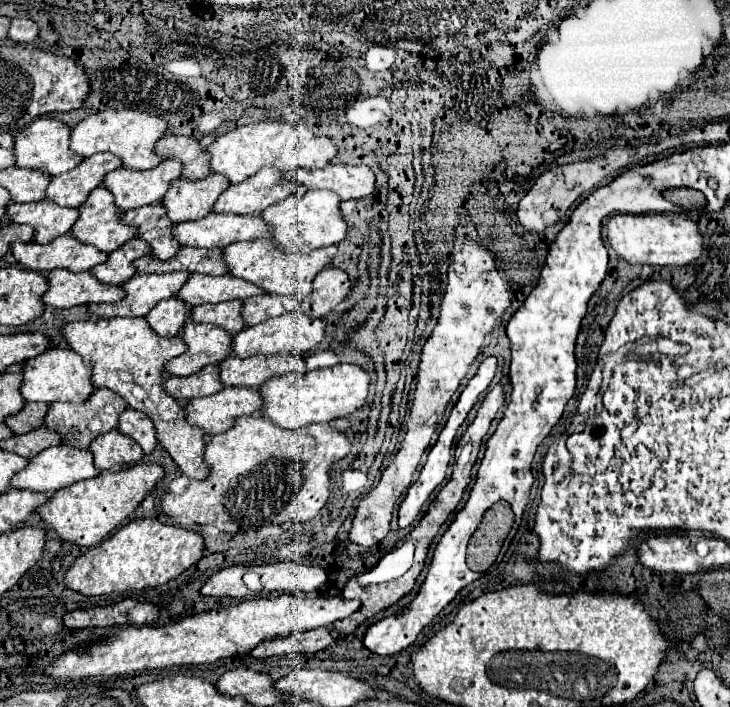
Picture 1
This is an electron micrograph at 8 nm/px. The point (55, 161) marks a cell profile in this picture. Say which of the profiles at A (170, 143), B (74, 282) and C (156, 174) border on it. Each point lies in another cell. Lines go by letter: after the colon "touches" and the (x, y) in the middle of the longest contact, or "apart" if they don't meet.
A: apart
B: apart
C: apart

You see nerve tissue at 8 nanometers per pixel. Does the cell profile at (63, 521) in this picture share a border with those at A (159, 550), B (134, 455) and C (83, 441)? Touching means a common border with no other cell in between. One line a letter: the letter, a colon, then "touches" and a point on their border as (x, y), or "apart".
A: touches (98, 544)
B: touches (132, 463)
C: apart

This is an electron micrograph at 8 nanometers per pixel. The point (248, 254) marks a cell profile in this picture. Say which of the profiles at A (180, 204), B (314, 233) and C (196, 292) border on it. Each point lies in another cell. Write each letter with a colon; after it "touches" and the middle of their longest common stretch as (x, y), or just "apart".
A: apart
B: touches (280, 247)
C: touches (248, 280)

